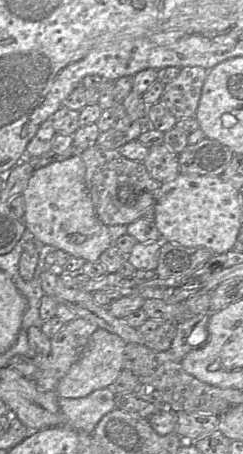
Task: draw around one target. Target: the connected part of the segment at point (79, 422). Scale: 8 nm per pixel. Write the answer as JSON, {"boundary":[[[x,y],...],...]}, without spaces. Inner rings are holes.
{"boundary":[[[110,388],[98,389],[83,398],[59,397],[59,407],[66,417],[66,423],[58,427],[92,434],[102,417],[116,408],[114,398],[115,394]]]}

